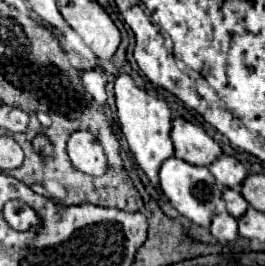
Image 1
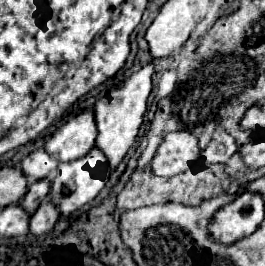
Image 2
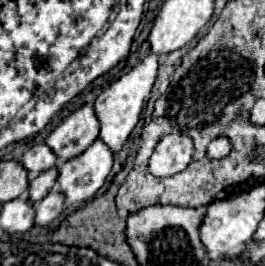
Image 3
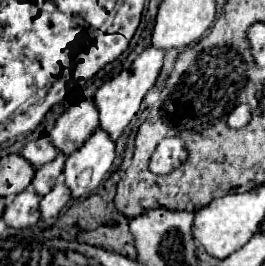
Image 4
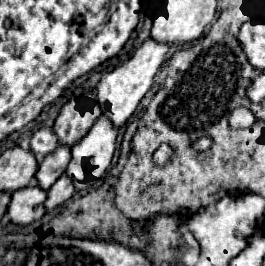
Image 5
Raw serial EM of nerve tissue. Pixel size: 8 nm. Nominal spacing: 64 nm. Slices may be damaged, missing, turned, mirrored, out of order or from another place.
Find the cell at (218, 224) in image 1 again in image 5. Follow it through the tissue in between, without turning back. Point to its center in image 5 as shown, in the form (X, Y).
(62, 191)

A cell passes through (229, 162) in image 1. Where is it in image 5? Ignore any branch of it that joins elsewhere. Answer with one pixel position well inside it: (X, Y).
(43, 143)

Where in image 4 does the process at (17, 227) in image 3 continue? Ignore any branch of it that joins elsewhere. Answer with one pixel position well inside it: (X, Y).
(23, 212)

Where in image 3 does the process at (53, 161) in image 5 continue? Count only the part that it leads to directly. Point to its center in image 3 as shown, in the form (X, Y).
(46, 182)

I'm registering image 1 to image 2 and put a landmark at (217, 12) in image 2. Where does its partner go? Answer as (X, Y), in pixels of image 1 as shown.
(47, 12)

